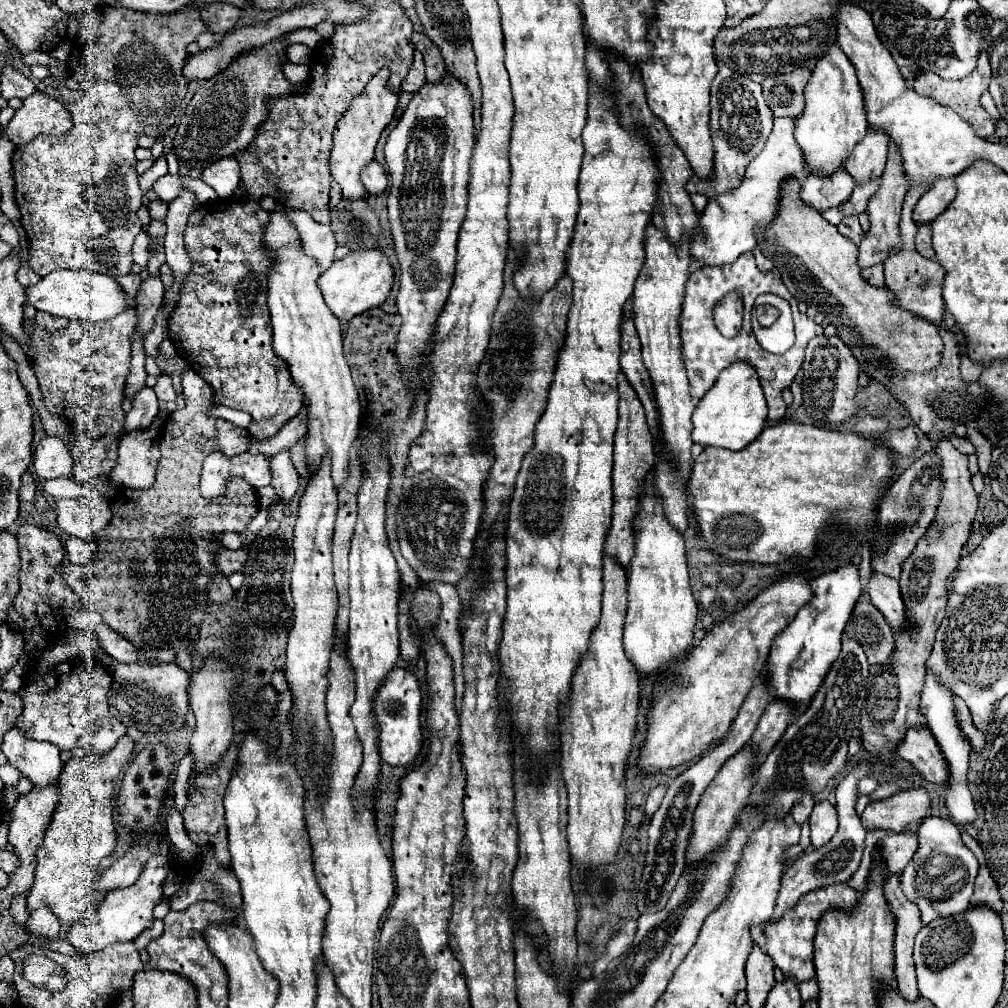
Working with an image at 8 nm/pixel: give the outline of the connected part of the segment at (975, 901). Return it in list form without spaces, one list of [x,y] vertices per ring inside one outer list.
[[[985,864],[979,868],[979,876],[975,880],[975,892],[971,896],[971,906],[981,906],[981,904],[987,904],[995,912],[1003,910],[1003,900],[997,882],[993,880],[991,870]]]

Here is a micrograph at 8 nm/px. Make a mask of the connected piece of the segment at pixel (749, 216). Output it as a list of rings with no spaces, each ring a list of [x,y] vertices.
[[[775,118],[773,130],[765,142],[765,148],[751,160],[743,182],[739,188],[723,192],[719,196],[709,198],[701,218],[699,218],[699,232],[695,242],[691,244],[691,258],[703,262],[705,266],[723,266],[737,260],[741,254],[755,248],[755,228],[757,224],[769,224],[773,216],[777,216],[777,202],[779,202],[779,188],[787,176],[797,176],[805,172],[801,148],[797,148],[793,140],[793,118]]]

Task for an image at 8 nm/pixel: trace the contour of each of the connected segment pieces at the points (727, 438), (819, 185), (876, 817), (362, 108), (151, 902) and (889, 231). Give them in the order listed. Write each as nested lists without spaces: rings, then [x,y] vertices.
[[[735,362],[725,368],[713,388],[699,400],[693,412],[691,438],[701,446],[721,446],[727,450],[741,450],[751,444],[763,430],[767,420],[767,402],[753,368],[745,362]]]
[[[839,168],[833,176],[807,176],[803,180],[799,198],[817,212],[823,212],[827,208],[841,206],[851,196],[853,188],[855,180],[843,168]]]
[[[923,788],[901,790],[887,800],[867,804],[861,814],[861,824],[865,830],[903,832],[909,824],[927,818],[929,806],[929,794]]]
[[[381,68],[369,80],[369,84],[361,92],[361,96],[355,96],[351,100],[349,110],[345,112],[345,116],[339,120],[339,124],[335,128],[333,148],[331,148],[331,156],[329,156],[329,170],[331,170],[333,180],[337,180],[343,190],[343,200],[367,200],[369,198],[369,194],[365,192],[365,186],[361,184],[359,172],[365,164],[369,164],[375,158],[375,144],[377,144],[381,132],[385,130],[385,126],[393,120],[397,100],[399,100],[399,94],[389,90],[387,80],[389,80],[389,68]]]
[[[155,854],[141,870],[137,882],[127,888],[115,888],[109,890],[107,898],[103,900],[97,914],[93,914],[89,920],[77,922],[69,928],[67,940],[81,952],[99,952],[109,944],[115,942],[131,942],[135,940],[143,930],[153,926],[153,908],[163,900],[163,882],[169,872],[167,858]]]
[[[889,148],[889,160],[887,160],[885,172],[881,176],[879,190],[871,196],[871,200],[867,204],[871,230],[859,244],[859,266],[861,268],[869,268],[879,262],[885,262],[891,252],[899,252],[903,248],[903,242],[899,236],[903,198],[905,198],[905,176],[901,176],[901,164],[897,164],[897,152],[893,152],[893,148]]]

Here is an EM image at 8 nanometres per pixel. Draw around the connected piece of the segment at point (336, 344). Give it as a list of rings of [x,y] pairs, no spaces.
[[[271,210],[263,242],[271,250],[269,258],[273,260],[267,280],[267,306],[273,326],[273,352],[287,364],[293,384],[303,390],[307,406],[307,466],[313,474],[329,456],[331,476],[335,482],[335,490],[339,492],[345,478],[349,476],[349,452],[357,438],[361,418],[359,394],[343,352],[341,322],[323,302],[323,296],[317,288],[317,278],[321,276],[317,260],[303,252],[301,236],[283,210]]]

